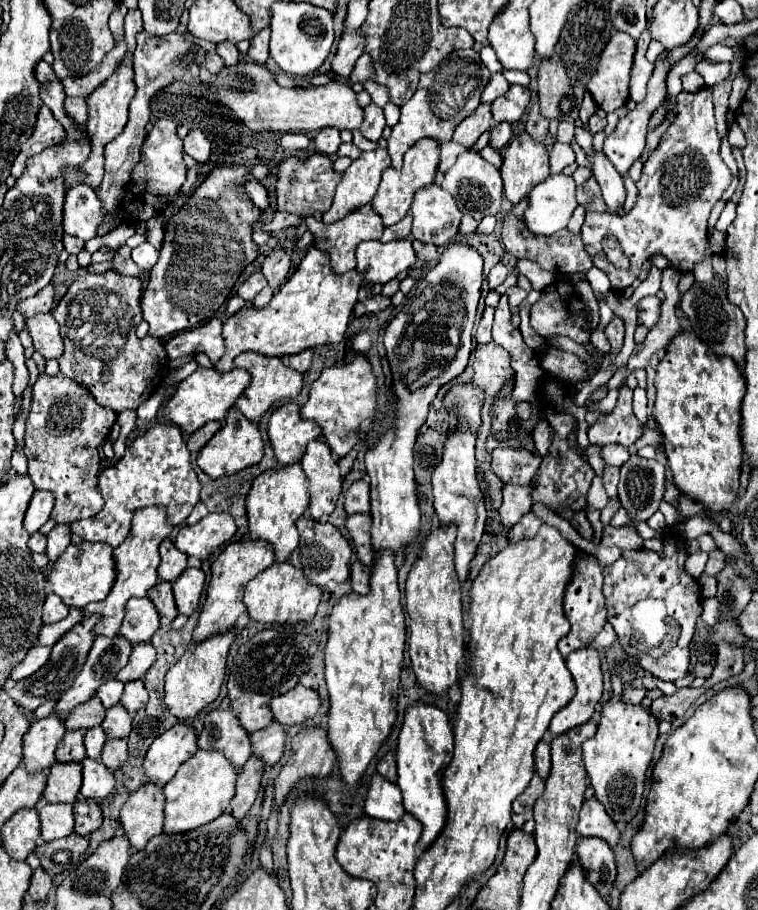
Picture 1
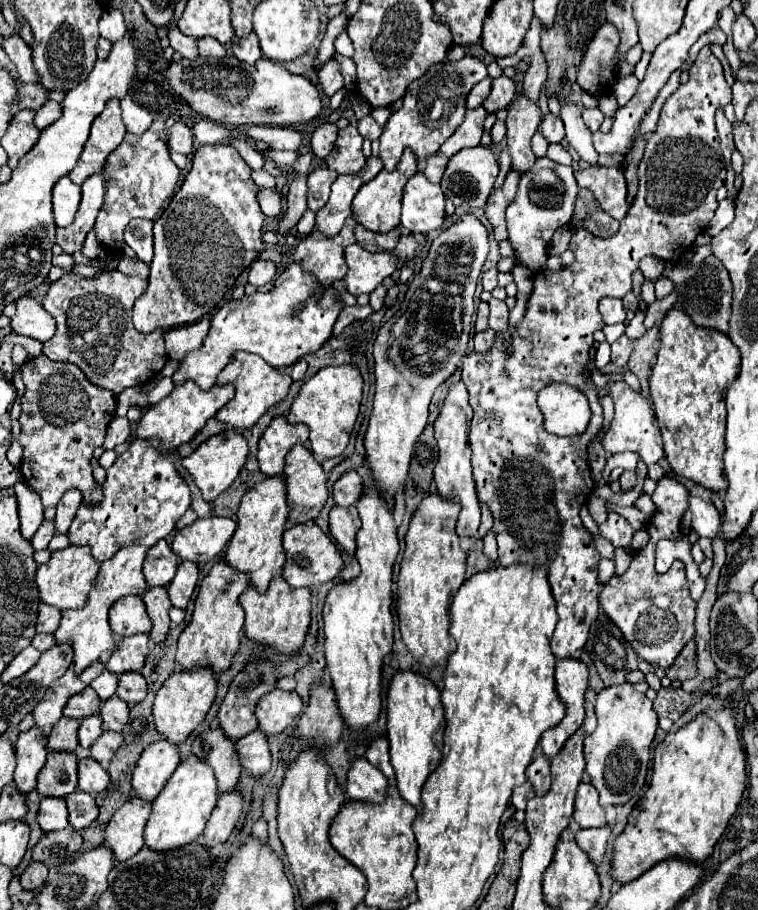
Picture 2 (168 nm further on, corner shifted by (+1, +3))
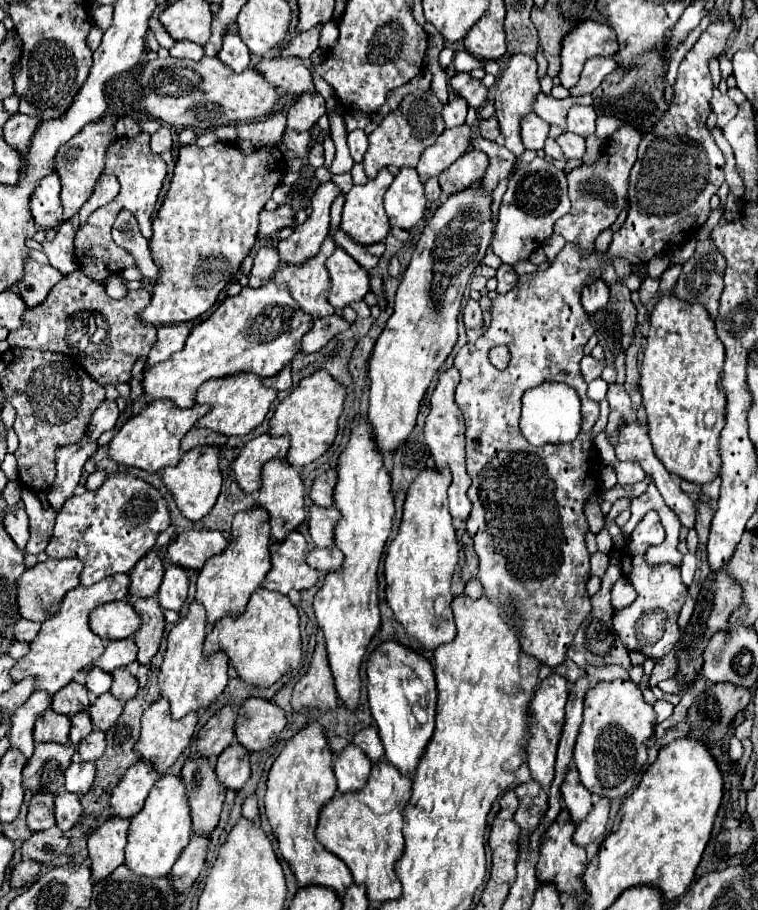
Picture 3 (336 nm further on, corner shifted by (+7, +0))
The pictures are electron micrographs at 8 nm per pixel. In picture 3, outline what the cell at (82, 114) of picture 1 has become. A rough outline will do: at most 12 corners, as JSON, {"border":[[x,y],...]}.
{"border":[[14,114],[4,124],[4,138],[20,154],[26,152],[40,120]]}

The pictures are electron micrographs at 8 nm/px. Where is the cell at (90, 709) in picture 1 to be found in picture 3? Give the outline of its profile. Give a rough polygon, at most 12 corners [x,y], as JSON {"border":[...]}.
{"border":[[70,682],[52,698],[52,710],[70,718],[90,706],[88,690]]}

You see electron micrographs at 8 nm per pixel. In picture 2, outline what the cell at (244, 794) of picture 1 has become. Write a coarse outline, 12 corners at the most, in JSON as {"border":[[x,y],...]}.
{"border":[[238,791],[218,797],[196,841],[214,849],[230,837],[242,811]]}

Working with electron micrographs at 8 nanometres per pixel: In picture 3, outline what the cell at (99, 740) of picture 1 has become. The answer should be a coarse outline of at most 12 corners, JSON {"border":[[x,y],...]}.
{"border":[[88,712],[72,716],[70,742],[78,746],[94,730]]}

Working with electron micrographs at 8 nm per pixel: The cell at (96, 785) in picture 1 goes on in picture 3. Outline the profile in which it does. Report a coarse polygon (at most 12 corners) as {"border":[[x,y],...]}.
{"border":[[72,762],[64,776],[68,792],[82,796],[92,788],[94,762]]}

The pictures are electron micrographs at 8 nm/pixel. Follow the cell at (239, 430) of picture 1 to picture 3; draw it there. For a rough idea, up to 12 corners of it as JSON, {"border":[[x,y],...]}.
{"border":[[220,448],[188,450],[162,470],[188,520],[200,520],[222,488]]}

